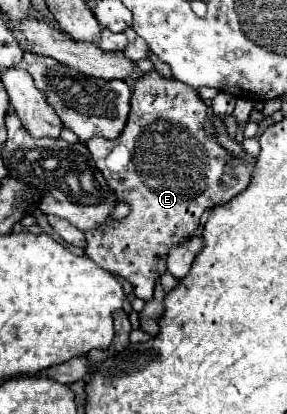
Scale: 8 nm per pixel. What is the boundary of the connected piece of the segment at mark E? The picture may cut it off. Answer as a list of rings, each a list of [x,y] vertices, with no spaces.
[[[158,71],[146,73],[136,81],[130,103],[132,113],[128,117],[124,133],[114,141],[94,137],[86,143],[86,147],[96,167],[114,189],[118,201],[130,203],[132,211],[122,221],[114,221],[94,233],[86,233],[86,255],[106,271],[132,283],[136,297],[150,301],[158,277],[166,271],[168,251],[192,239],[206,209],[212,209],[218,203],[228,203],[248,187],[254,159],[236,159],[220,147],[214,137],[214,127],[206,115],[206,105],[198,97],[198,91],[176,79],[166,79]]]

